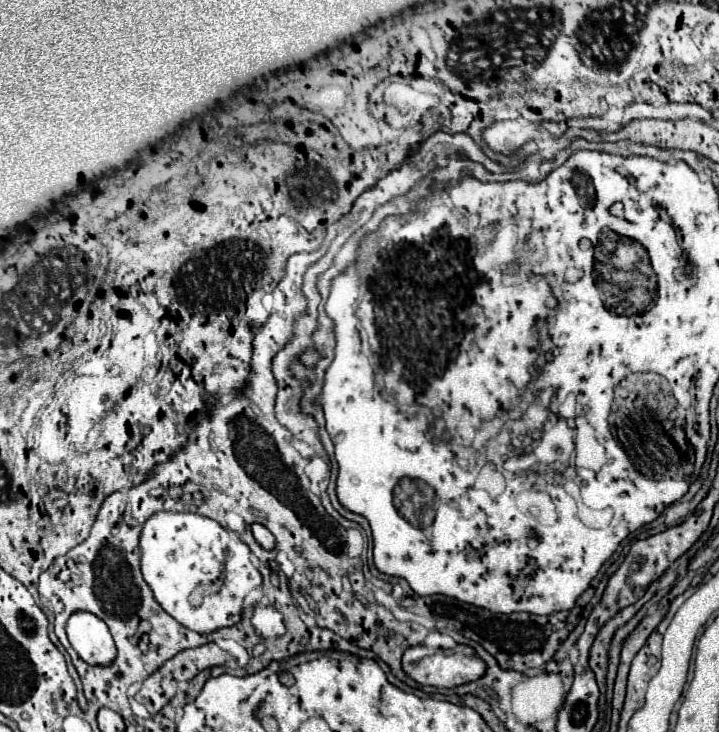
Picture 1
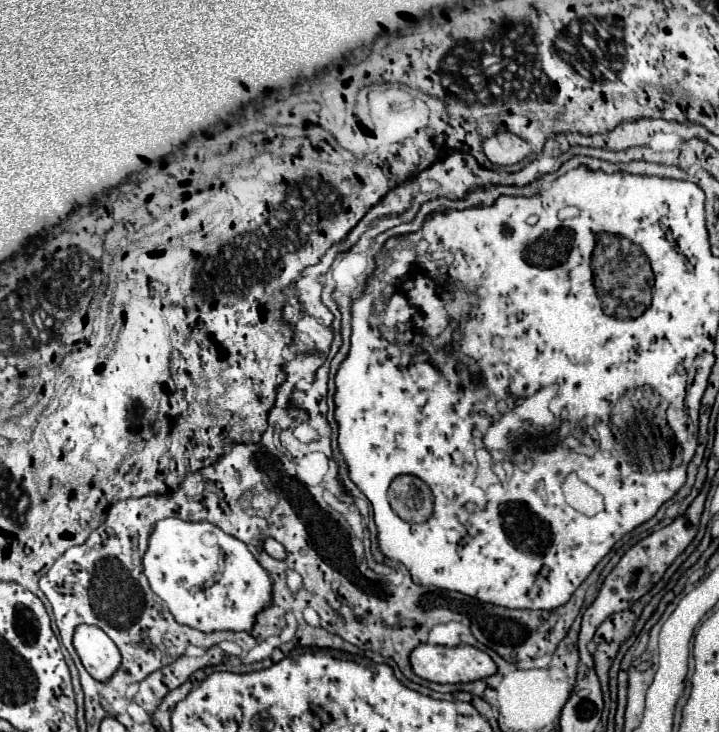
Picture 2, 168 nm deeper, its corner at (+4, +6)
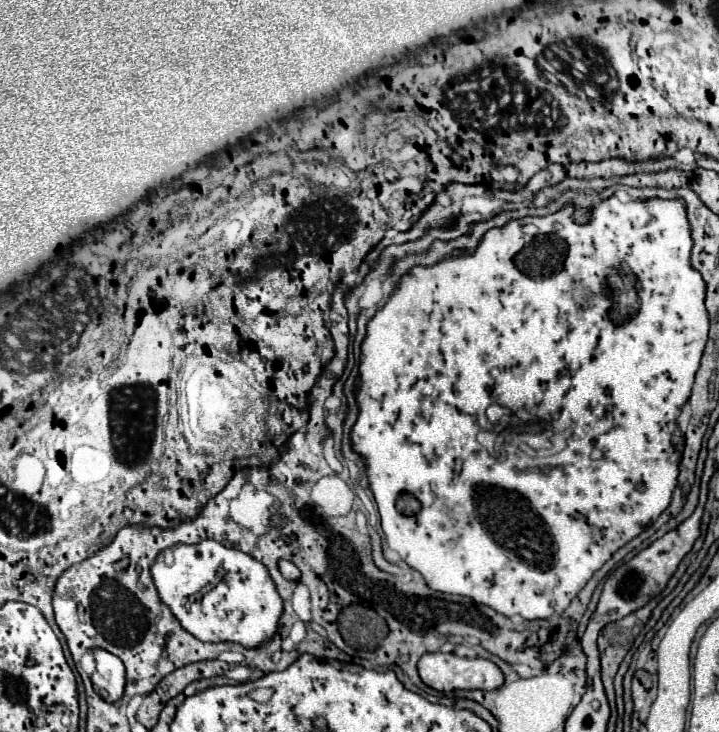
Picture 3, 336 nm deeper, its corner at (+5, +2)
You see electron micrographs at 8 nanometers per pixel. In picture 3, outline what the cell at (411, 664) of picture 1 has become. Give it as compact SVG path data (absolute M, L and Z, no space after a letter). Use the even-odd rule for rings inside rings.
M429 652L419 658L419 676L421 680L439 690L439 692L451 692L451 690L495 690L503 684L503 672L497 668L495 662L485 658L459 658L455 654L443 654L443 652Z

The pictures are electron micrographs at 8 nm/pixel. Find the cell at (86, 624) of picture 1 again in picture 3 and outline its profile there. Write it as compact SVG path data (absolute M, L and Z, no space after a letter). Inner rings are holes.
M93 648L91 652L97 662L95 672L91 674L91 682L93 682L95 692L107 702L117 702L123 694L123 688L125 688L123 662L115 654L111 654L103 648Z

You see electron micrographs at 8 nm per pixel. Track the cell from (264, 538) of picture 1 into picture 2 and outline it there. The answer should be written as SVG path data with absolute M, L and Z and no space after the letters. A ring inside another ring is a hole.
M266 538L266 540L264 540L264 550L266 550L272 558L276 558L276 560L286 560L286 550L284 550L284 546L282 546L280 542L272 540L272 538Z

